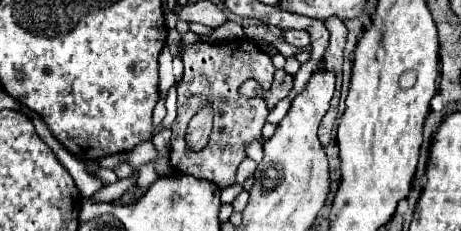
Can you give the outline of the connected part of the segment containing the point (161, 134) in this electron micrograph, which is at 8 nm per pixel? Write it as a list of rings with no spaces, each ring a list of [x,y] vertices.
[[[171,128],[159,130],[159,132],[153,136],[153,144],[155,144],[159,156],[169,156],[169,140],[171,140]]]

